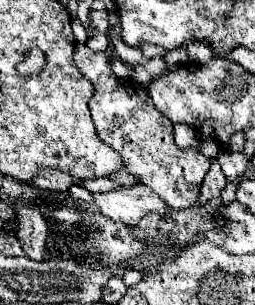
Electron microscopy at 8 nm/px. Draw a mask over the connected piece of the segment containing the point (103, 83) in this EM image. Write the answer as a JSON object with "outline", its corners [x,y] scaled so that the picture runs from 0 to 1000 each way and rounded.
{"outline":[[[306,154],[290,174],[290,200],[306,213],[306,226],[369,272],[369,311],[353,325],[353,370],[369,390],[369,410],[384,423],[384,443],[400,449],[400,462],[416,462],[431,482],[447,482],[478,521],[486,521],[486,548],[494,561],[510,561],[518,574],[549,580],[557,600],[588,620],[604,620],[627,646],[651,646],[651,666],[675,685],[737,685],[753,672],[769,672],[776,633],[784,633],[784,607],[800,574],[824,554],[824,521],[808,521],[776,489],[698,489],[682,469],[682,423],[667,410],[667,397],[651,384],[635,384],[635,370],[620,370],[573,305],[573,285],[557,279],[525,279],[525,272],[471,272],[447,239],[439,239],[439,213],[416,193],[416,174],[369,174],[345,154]]]}

